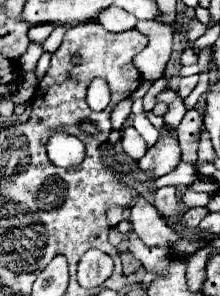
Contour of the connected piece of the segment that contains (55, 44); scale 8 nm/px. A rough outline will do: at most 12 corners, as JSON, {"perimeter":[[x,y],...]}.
{"perimeter":[[55,26],[53,34],[43,42],[43,50],[55,54],[61,46],[65,28]]}

